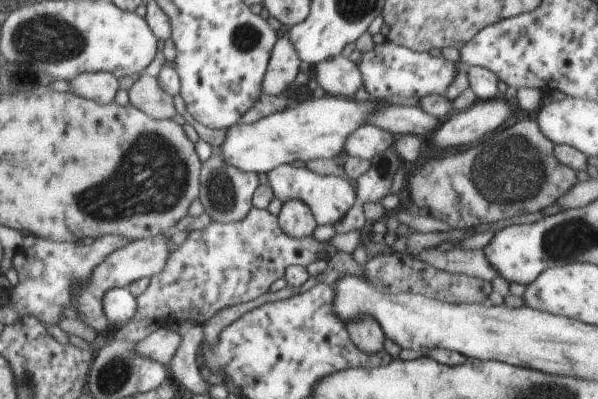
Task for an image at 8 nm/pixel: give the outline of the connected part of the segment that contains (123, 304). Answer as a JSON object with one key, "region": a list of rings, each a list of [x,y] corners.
{"region":[[[128,287],[107,290],[102,306],[109,323],[117,326],[129,323],[138,310],[136,298],[129,292]]]}

